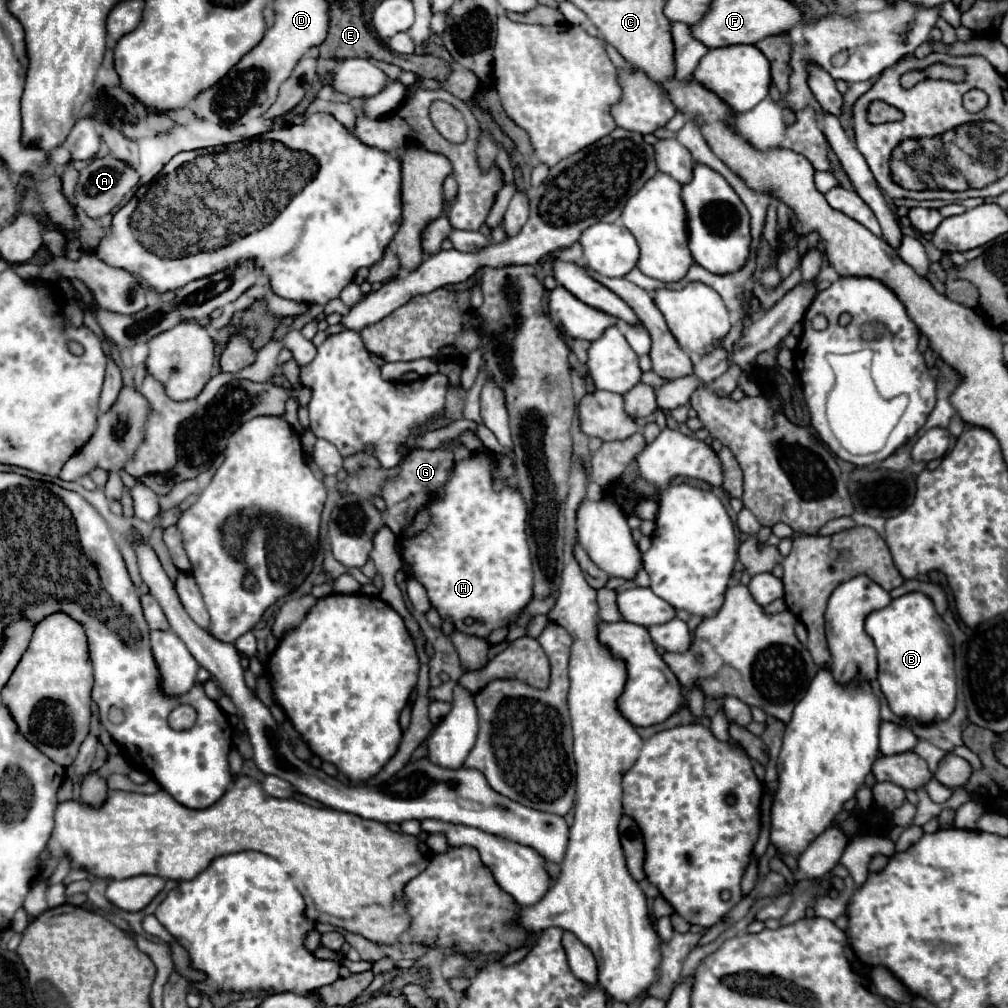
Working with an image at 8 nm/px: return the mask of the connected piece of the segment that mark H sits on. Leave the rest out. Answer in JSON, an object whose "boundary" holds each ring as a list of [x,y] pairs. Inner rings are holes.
{"boundary":[[[480,451],[480,453],[474,453],[472,459],[466,459],[462,463],[456,463],[454,469],[452,469],[452,475],[446,483],[446,493],[444,493],[444,499],[434,499],[432,503],[428,503],[426,509],[422,509],[414,523],[404,531],[404,541],[402,541],[402,559],[412,567],[412,575],[426,587],[428,591],[428,597],[432,601],[432,607],[438,609],[440,617],[450,617],[454,623],[456,623],[456,629],[462,631],[462,633],[468,633],[468,635],[476,635],[476,637],[488,637],[490,631],[502,627],[502,625],[508,625],[512,619],[518,617],[518,613],[522,611],[522,607],[530,601],[530,597],[533,596],[533,564],[528,545],[528,537],[526,533],[528,521],[528,513],[526,513],[526,507],[524,507],[524,499],[520,499],[520,493],[510,489],[510,487],[504,487],[502,491],[494,493],[492,491],[492,455],[486,453],[486,451]],[[464,619],[472,619],[470,625],[464,623]]]}

